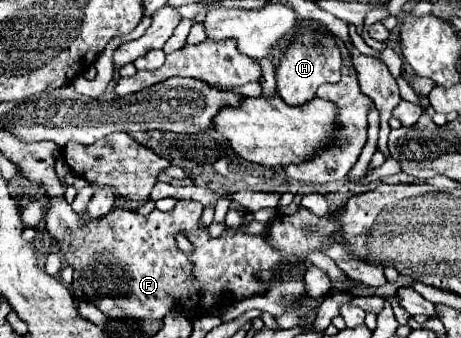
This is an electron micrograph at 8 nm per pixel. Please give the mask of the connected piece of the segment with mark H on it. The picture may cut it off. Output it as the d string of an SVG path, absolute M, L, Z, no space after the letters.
M301 27L295 39L287 45L281 61L275 69L277 93L289 105L303 105L315 97L315 91L323 83L337 83L341 79L341 51L335 37L321 27Z

